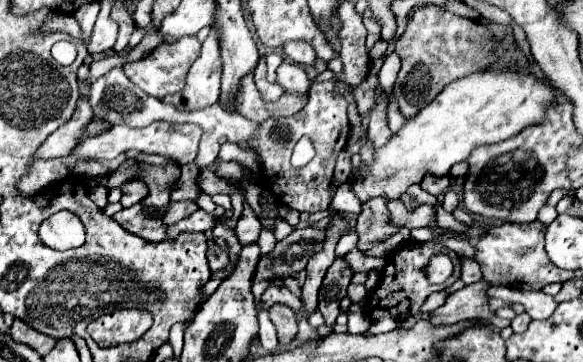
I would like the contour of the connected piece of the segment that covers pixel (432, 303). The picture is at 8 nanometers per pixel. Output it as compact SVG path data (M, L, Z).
M434 292L434 294L430 294L430 296L426 298L426 302L422 304L422 314L436 310L438 306L444 304L444 300L446 300L446 292Z

